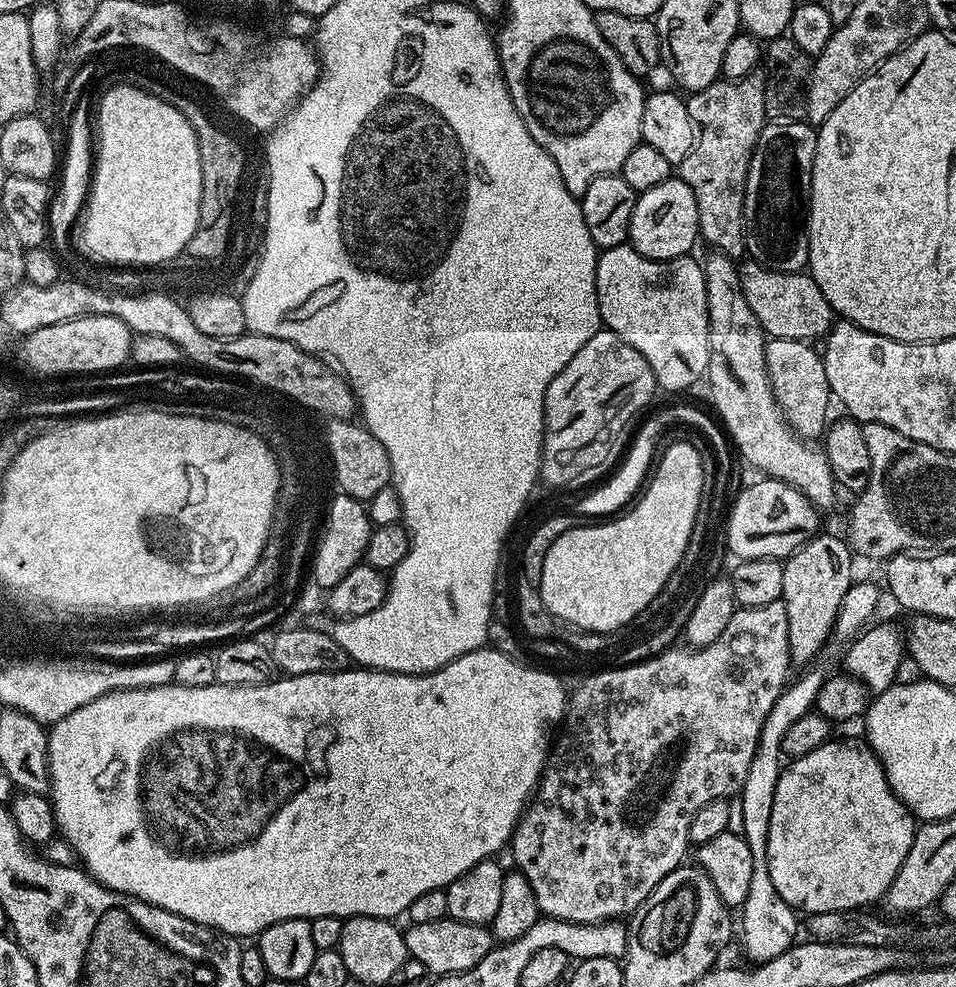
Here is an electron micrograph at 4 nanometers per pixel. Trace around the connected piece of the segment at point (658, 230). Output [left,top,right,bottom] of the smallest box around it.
[628,178,700,260]

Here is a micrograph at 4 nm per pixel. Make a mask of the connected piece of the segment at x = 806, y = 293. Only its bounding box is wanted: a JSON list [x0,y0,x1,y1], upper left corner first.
[739,258,834,342]

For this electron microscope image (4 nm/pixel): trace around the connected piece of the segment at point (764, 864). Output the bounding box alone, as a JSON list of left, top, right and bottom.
[738,669,825,963]

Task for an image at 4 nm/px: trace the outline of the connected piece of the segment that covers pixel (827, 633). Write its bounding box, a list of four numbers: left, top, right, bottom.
[782,534,854,665]

